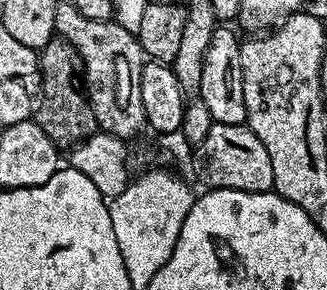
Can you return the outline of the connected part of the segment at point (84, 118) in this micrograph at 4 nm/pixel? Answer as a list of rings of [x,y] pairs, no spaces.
[[[54,36],[39,55],[39,91],[33,120],[49,135],[60,150],[67,151],[80,145],[97,131],[93,107],[89,103],[83,84],[83,60],[64,37]]]

